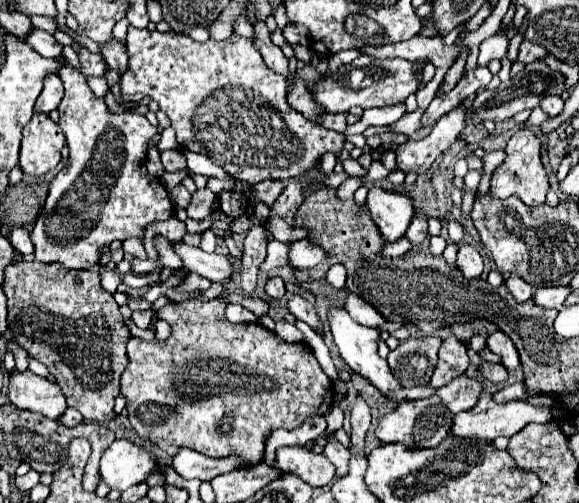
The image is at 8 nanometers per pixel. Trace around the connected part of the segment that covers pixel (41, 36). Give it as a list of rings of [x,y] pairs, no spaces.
[[[33,28],[27,36],[27,42],[41,54],[41,56],[47,56],[47,58],[59,58],[61,56],[61,50],[63,46],[53,38],[53,34],[45,32],[45,30],[39,30],[39,28]]]

